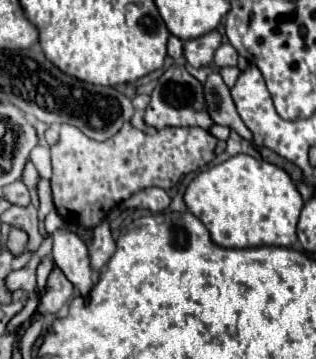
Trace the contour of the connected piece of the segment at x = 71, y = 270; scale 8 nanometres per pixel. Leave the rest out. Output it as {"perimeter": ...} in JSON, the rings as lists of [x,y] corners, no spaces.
{"perimeter":[[[56,230],[54,232],[54,248],[52,248],[54,264],[62,270],[68,282],[74,286],[76,296],[84,296],[88,300],[88,292],[94,284],[94,270],[90,266],[88,246],[82,238],[72,232]]]}

